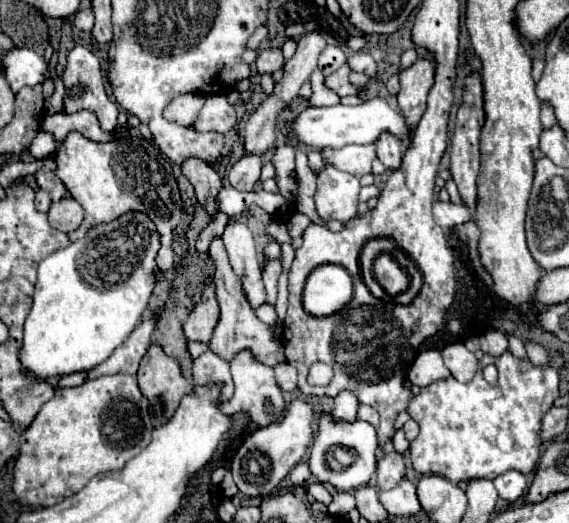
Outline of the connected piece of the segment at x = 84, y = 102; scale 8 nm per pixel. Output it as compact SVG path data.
M77 45L69 51L65 73L63 73L63 83L65 83L65 113L75 113L75 111L87 109L87 111L97 113L97 117L101 121L101 129L113 131L117 127L119 109L105 93L105 83L103 83L99 59L87 47Z

